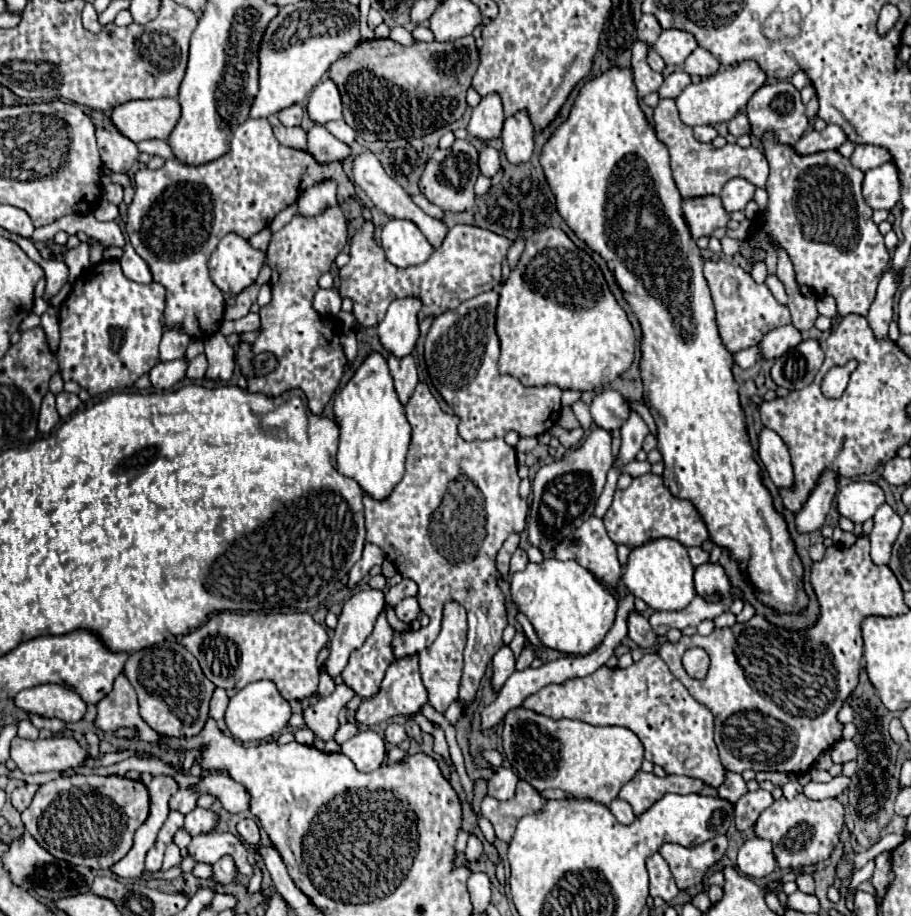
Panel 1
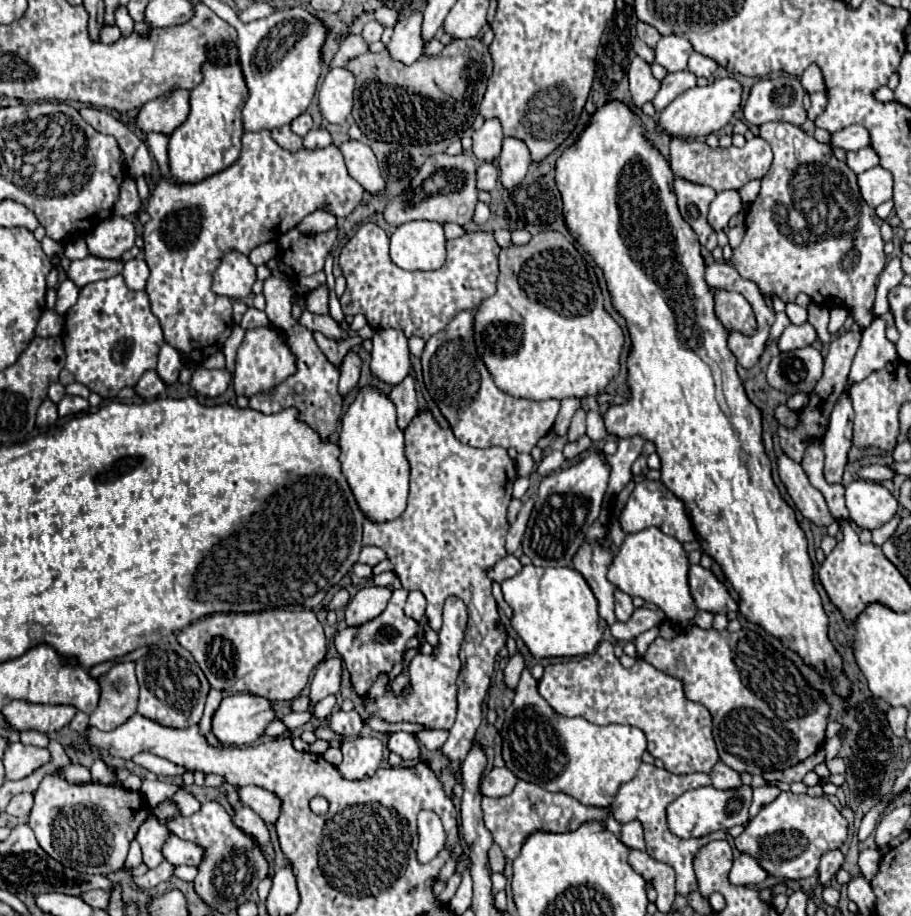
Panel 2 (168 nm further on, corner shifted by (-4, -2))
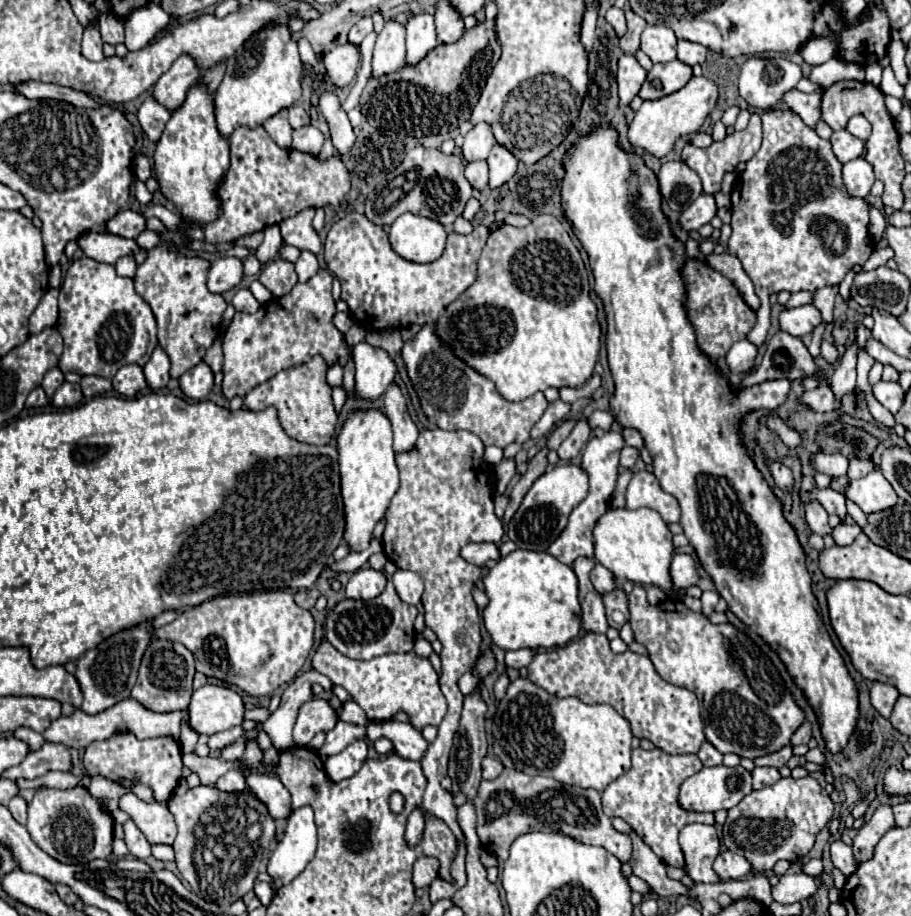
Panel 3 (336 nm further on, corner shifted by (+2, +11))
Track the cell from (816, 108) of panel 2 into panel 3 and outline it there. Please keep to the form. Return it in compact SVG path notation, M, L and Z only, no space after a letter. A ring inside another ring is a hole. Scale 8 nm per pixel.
M791 90L783 96L783 102L797 112L803 122L811 128L815 128L815 124L819 122L819 114L821 114L821 90L815 90L811 94L803 94L799 90Z

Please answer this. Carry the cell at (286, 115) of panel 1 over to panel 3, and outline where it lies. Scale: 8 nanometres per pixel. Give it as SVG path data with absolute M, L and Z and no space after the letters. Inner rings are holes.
M291 106L289 108L289 122L293 128L301 128L301 126L309 124L309 114L301 106Z

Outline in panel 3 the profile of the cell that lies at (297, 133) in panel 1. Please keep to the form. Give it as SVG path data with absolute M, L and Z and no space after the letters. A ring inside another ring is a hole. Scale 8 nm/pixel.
M281 110L279 114L271 116L263 124L263 128L269 132L269 136L275 140L277 146L281 146L281 148L289 148L291 146L291 132L293 132L293 128L291 128L291 124L287 120L287 110Z

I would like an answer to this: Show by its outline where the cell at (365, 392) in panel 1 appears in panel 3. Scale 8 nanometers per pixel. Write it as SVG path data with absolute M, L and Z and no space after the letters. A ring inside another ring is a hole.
M353 410L349 412L337 436L341 496L345 504L345 540L351 550L365 550L371 540L375 524L383 518L391 498L399 488L399 468L393 452L393 428L383 410Z

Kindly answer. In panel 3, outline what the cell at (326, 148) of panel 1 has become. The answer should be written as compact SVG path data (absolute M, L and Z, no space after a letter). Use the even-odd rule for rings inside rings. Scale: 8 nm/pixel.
M307 124L305 128L293 130L293 148L307 152L307 154L319 154L323 146L323 134L317 126Z

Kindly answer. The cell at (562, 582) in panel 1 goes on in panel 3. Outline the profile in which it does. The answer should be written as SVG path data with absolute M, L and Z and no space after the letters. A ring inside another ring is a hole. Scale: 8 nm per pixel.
M515 550L489 570L483 584L489 596L483 622L499 648L559 648L579 636L581 602L577 576L571 566L561 564L547 552Z

